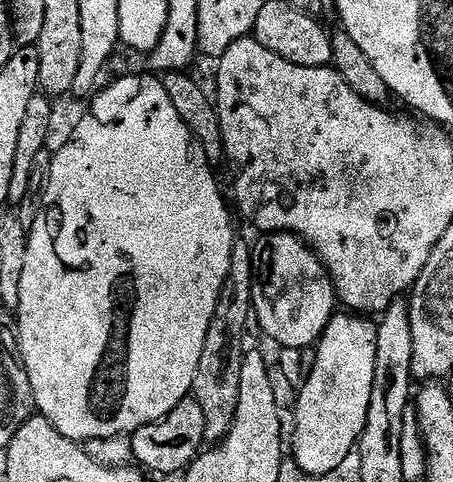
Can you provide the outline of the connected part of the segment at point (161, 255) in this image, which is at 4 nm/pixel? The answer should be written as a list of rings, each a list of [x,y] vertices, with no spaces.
[[[145,76],[122,77],[107,89],[99,88],[89,102],[90,113],[94,117],[84,118],[78,125],[78,133],[71,135],[70,142],[58,154],[53,154],[36,223],[28,231],[28,259],[24,259],[24,275],[20,275],[16,345],[34,392],[34,404],[37,412],[46,417],[48,423],[60,431],[60,435],[79,443],[132,435],[140,427],[156,423],[156,419],[164,419],[164,415],[168,415],[176,403],[191,396],[196,367],[200,367],[200,355],[204,355],[204,339],[208,339],[208,323],[212,323],[224,279],[228,279],[228,267],[232,263],[232,251],[236,244],[230,209],[214,178],[215,166],[208,163],[198,140],[192,131],[188,131],[176,107],[172,107],[165,84],[157,76]]]

